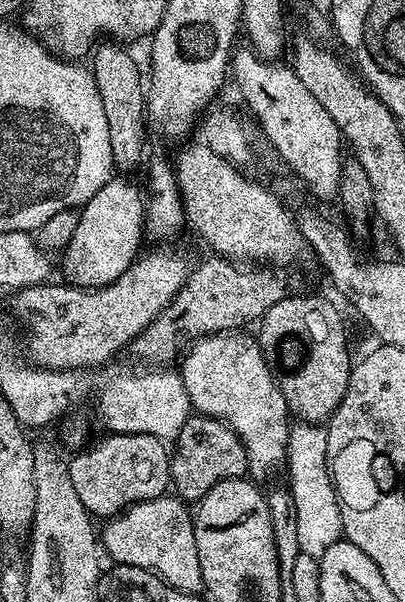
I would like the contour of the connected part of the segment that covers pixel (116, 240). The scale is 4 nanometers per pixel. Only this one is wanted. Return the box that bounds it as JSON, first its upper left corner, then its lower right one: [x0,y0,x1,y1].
[62,176,145,288]

